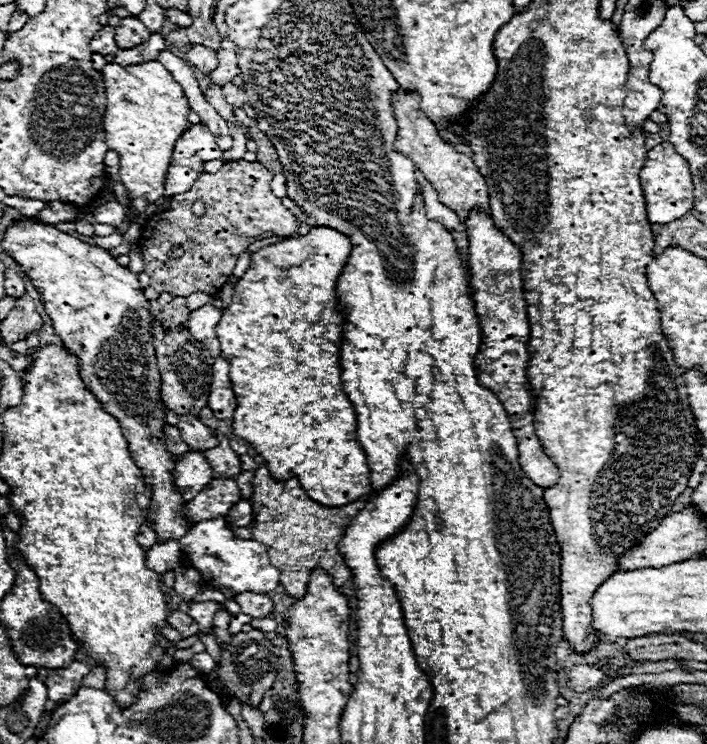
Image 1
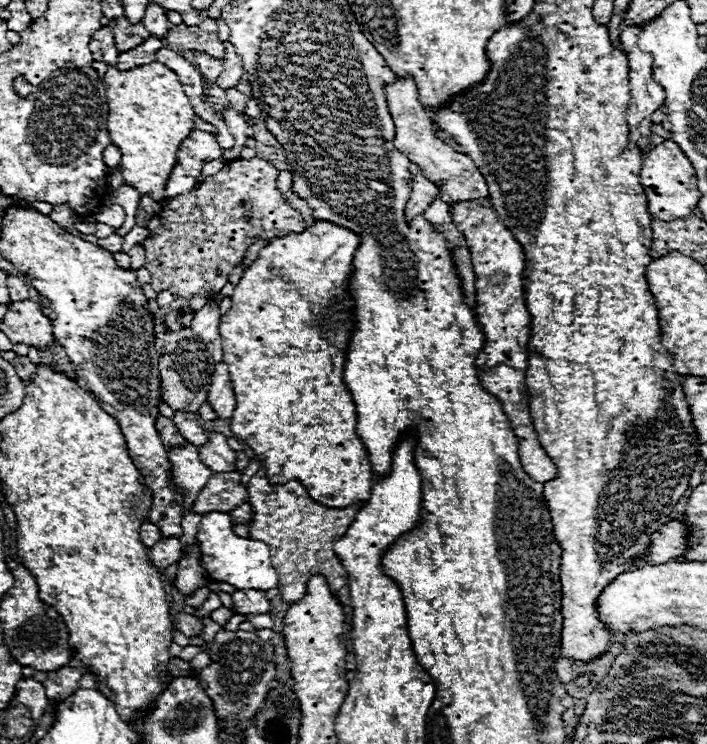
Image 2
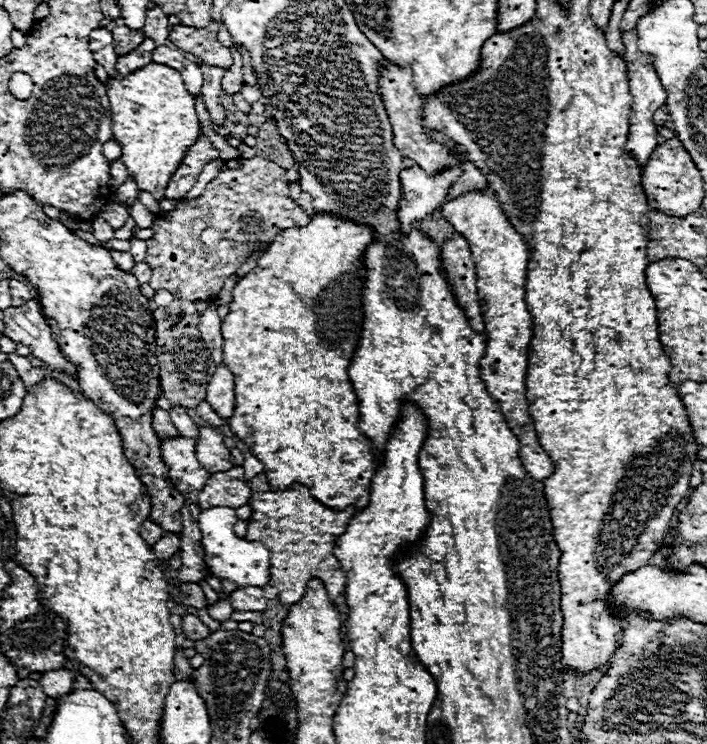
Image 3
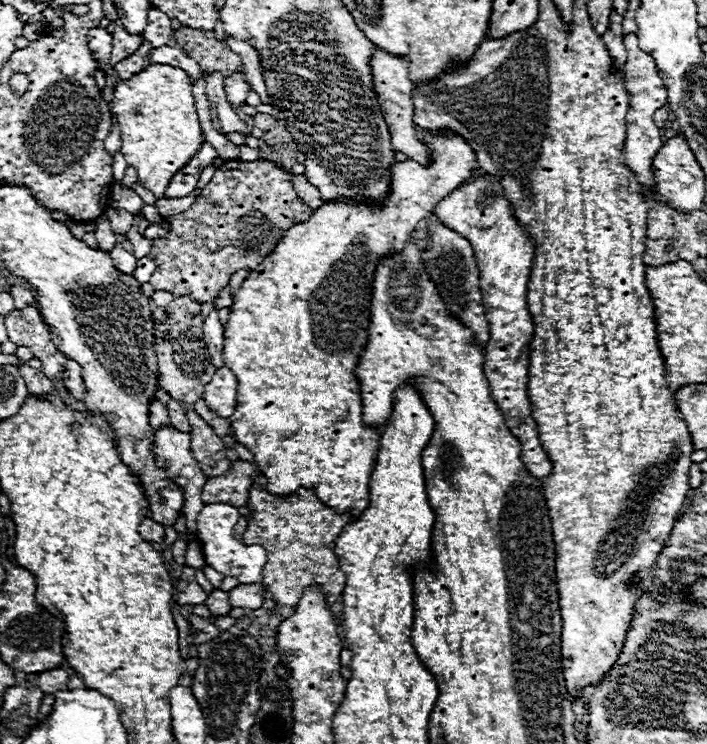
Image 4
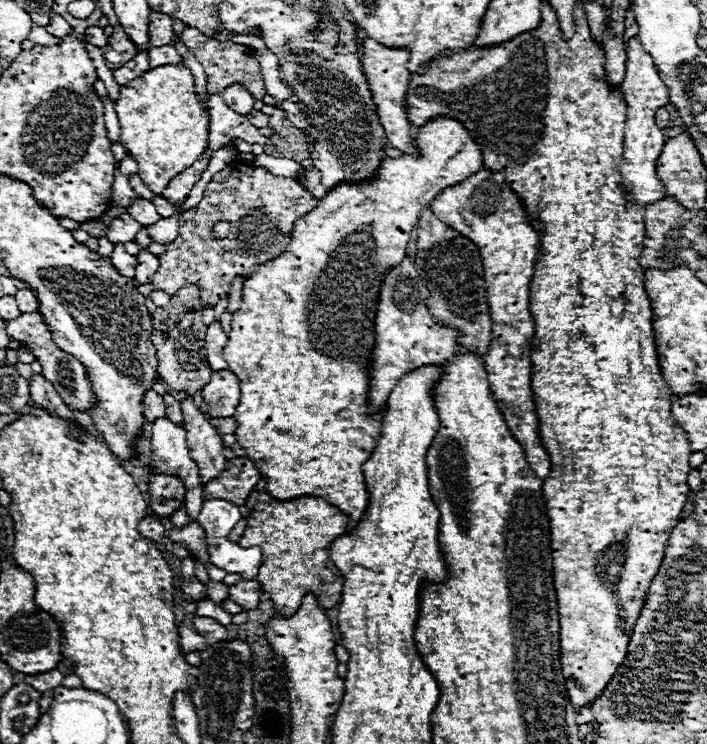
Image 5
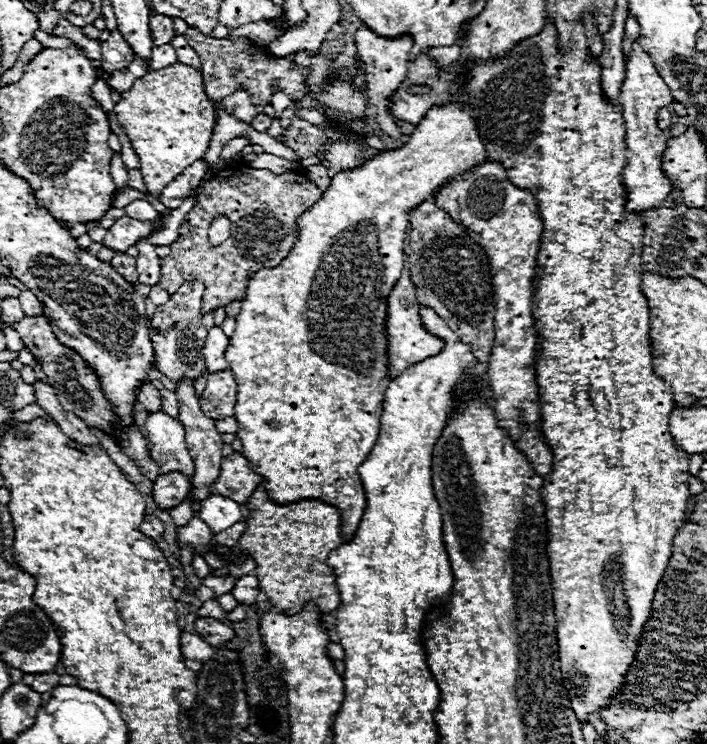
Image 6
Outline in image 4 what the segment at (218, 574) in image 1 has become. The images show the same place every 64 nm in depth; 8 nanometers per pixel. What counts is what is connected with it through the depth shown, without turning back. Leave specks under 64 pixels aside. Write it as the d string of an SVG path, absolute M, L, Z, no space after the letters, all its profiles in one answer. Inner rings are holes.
M216 502L216 504L206 504L198 516L198 534L202 540L204 548L204 558L206 564L210 564L216 572L224 576L234 576L242 584L256 584L262 582L262 568L266 564L266 552L262 550L250 550L248 546L242 544L242 540L234 538L234 520L240 518L238 508Z

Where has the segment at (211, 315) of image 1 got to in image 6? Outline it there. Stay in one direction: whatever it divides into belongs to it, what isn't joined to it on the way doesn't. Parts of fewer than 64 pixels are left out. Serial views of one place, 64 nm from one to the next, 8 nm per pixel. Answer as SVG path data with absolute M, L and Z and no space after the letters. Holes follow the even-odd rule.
M218 326L210 328L204 342L204 364L210 374L228 370L228 362L224 358L226 348L228 348L228 336L222 332L222 328Z

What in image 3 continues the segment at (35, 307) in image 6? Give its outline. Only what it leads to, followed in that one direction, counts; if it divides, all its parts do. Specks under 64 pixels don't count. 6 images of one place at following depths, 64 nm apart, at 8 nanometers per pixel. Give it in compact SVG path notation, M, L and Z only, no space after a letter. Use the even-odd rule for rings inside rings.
M10 280L10 294L12 294L12 306L22 306L24 302L32 300L30 288L18 280Z

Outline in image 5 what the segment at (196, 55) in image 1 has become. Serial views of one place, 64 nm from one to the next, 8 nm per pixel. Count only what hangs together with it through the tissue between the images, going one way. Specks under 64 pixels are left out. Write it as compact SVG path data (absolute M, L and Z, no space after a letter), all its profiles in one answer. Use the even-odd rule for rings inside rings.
M210 94L208 100L208 112L210 112L210 144L208 144L208 156L212 156L216 150L220 150L224 144L228 144L234 138L242 138L250 144L258 142L262 146L268 146L268 138L262 134L252 134L252 124L246 116L236 114L230 110L220 94Z

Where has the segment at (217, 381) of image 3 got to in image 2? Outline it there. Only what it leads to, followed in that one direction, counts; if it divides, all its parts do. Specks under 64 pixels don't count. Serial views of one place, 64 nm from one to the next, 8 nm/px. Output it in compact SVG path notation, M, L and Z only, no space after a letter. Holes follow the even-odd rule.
M224 362L216 364L216 368L214 368L212 384L210 384L210 390L208 390L208 404L214 408L218 418L222 418L222 420L232 418L236 400L234 400L230 372L228 372L228 366Z

